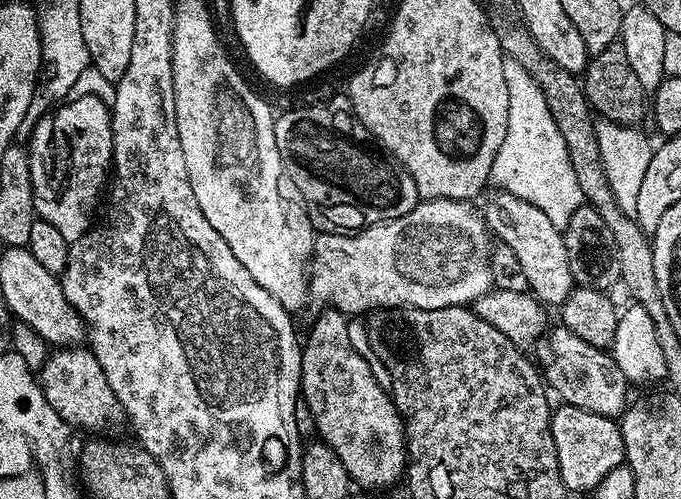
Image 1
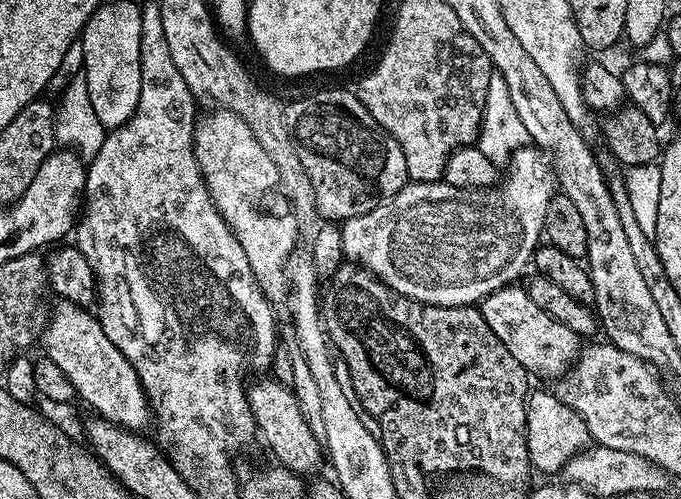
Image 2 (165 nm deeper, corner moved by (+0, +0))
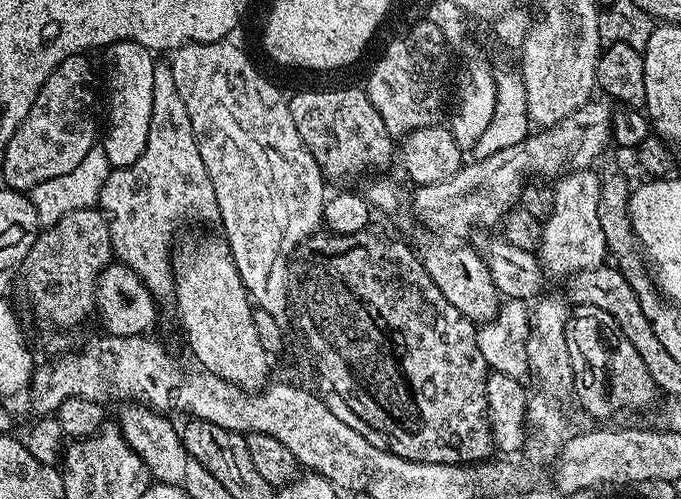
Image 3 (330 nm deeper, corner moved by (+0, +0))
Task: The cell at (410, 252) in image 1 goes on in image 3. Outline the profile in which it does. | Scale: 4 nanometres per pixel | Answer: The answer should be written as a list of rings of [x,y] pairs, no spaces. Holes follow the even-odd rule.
[[[604,98],[588,101],[574,113],[558,123],[543,127],[538,131],[529,133],[522,142],[498,150],[490,154],[488,158],[472,160],[465,163],[460,170],[446,181],[433,183],[432,185],[418,186],[410,196],[410,208],[416,211],[417,218],[434,230],[445,230],[454,238],[462,238],[476,224],[496,225],[508,215],[519,203],[519,196],[525,186],[528,174],[534,172],[554,172],[558,168],[571,171],[586,170],[592,166],[592,162],[603,152],[604,146],[611,143],[613,105]]]

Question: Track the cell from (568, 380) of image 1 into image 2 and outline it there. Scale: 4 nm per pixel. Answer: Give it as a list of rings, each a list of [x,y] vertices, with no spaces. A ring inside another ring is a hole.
[[[509,286],[494,290],[492,294],[486,297],[478,305],[482,318],[486,318],[486,326],[494,330],[498,342],[518,358],[520,365],[525,368],[533,377],[548,376],[552,370],[559,368],[563,360],[571,361],[574,353],[577,351],[576,343],[578,337],[574,330],[562,326],[542,306],[535,302],[530,302],[530,294],[527,287]]]

